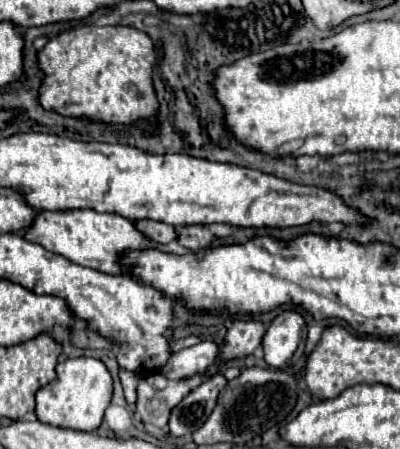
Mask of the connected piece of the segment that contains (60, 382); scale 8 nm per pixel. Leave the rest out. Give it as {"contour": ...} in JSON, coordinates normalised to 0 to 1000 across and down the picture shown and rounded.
{"contour":[[[195,795],[160,800],[140,817],[140,844],[90,875],[90,924],[105,942],[165,951],[185,960],[235,960],[260,933],[260,915],[280,893],[280,835],[250,800]]]}

